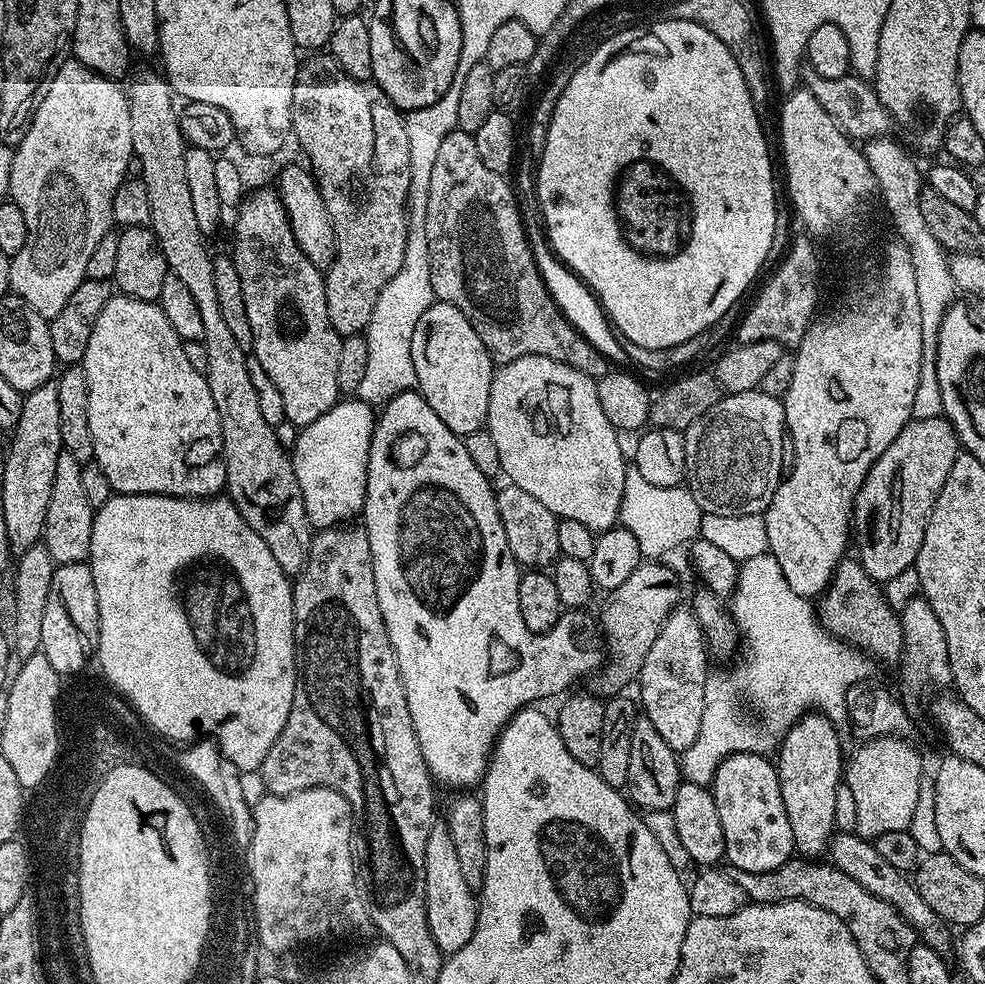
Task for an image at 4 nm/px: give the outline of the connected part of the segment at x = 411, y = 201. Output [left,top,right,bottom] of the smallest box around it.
[359,78,462,406]

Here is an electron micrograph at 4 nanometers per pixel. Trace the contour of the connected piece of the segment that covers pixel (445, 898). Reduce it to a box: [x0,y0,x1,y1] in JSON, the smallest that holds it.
[426,823,477,954]

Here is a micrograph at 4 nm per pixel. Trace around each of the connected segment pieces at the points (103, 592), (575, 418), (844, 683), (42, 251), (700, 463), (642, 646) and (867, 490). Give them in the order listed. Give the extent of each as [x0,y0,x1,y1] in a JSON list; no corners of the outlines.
[[88,494,298,770],[486,356,626,534],[682,554,873,785],[10,58,134,318],[683,390,786,516],[591,562,681,698],[850,415,961,580]]

